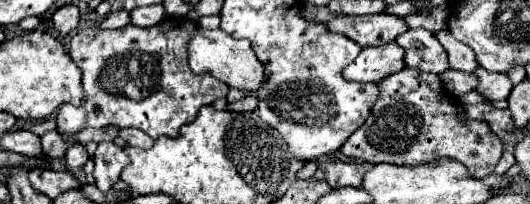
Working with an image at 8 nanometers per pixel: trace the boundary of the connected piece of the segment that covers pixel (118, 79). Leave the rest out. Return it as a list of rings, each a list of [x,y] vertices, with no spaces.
[[[166,16],[152,28],[138,28],[128,24],[122,30],[100,30],[100,28],[78,30],[70,44],[70,58],[82,70],[82,88],[86,96],[82,106],[62,104],[58,108],[56,124],[62,140],[66,142],[66,148],[74,146],[74,132],[88,126],[94,128],[130,126],[130,128],[140,128],[150,138],[158,138],[158,136],[174,138],[180,126],[190,124],[204,104],[212,104],[216,98],[224,98],[230,90],[224,82],[216,80],[210,74],[194,74],[188,66],[186,42],[194,34],[194,30],[196,30],[196,22],[190,22],[188,18],[176,18],[176,16]]]

